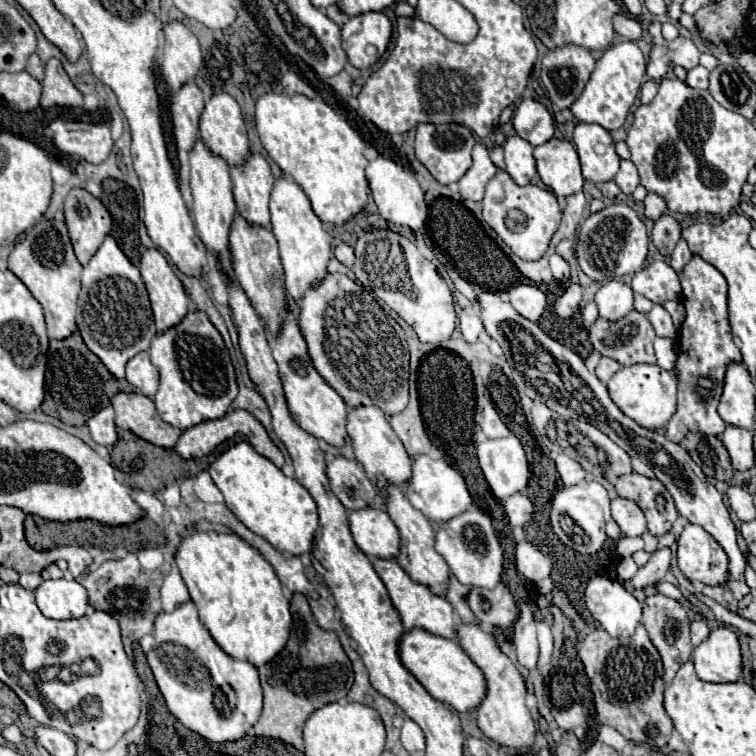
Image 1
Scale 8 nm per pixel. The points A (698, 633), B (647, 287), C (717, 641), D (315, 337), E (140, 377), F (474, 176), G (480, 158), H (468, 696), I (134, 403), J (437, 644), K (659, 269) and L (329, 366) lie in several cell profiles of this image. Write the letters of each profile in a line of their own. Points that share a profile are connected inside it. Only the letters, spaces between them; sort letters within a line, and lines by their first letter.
A
B K
C
D L
E
F G
H J
I

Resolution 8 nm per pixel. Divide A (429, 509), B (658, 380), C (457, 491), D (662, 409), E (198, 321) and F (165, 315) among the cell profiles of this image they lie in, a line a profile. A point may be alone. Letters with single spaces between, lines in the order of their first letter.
A C
B D
E
F

